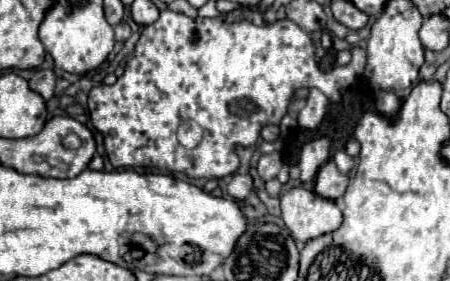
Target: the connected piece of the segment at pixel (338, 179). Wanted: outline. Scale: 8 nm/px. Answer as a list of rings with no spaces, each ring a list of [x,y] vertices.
[[[329,160],[327,164],[323,164],[323,168],[319,168],[313,190],[315,190],[319,196],[323,196],[323,198],[337,200],[339,196],[343,196],[347,184],[349,184],[349,176],[341,174],[341,172],[335,168],[335,162]]]

